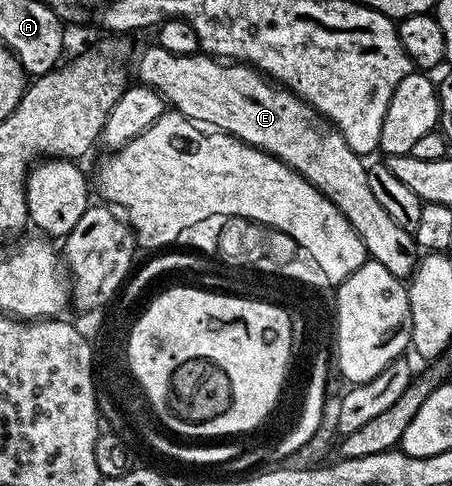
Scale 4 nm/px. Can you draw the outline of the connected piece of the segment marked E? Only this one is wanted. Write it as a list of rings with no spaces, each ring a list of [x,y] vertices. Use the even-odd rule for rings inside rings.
[[[149,44],[140,54],[140,63],[135,63],[134,70],[140,73],[139,81],[145,86],[154,86],[156,91],[164,97],[165,103],[173,111],[191,118],[197,124],[208,128],[215,128],[225,134],[232,134],[246,144],[257,146],[267,154],[275,154],[291,170],[297,170],[314,188],[321,190],[324,195],[350,220],[354,232],[368,249],[368,258],[382,264],[394,272],[394,276],[401,280],[412,277],[418,261],[418,247],[413,231],[401,228],[396,221],[378,204],[374,192],[370,192],[368,179],[368,166],[365,159],[352,151],[350,144],[346,144],[344,135],[314,109],[309,102],[303,102],[293,90],[277,84],[273,79],[263,75],[254,66],[243,62],[221,60],[211,57],[203,52],[190,56],[178,56],[174,52],[166,52],[166,48]]]

